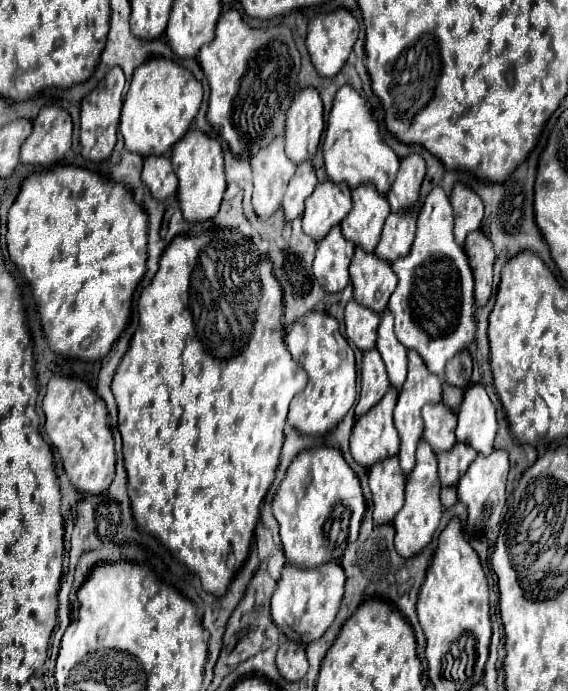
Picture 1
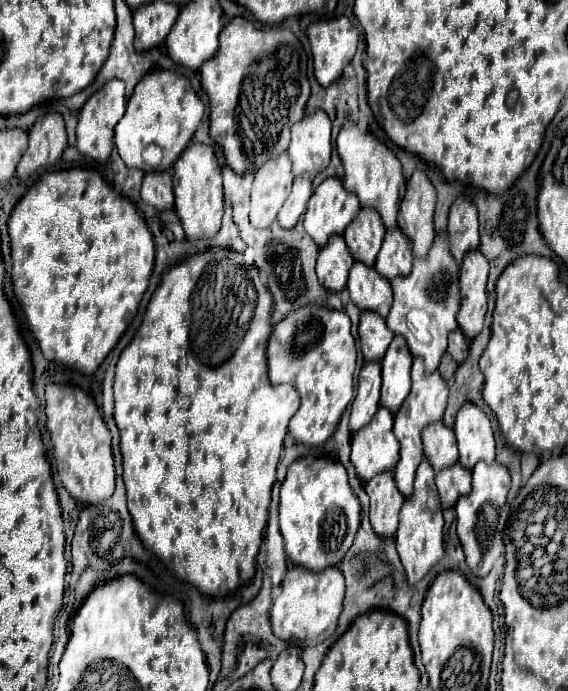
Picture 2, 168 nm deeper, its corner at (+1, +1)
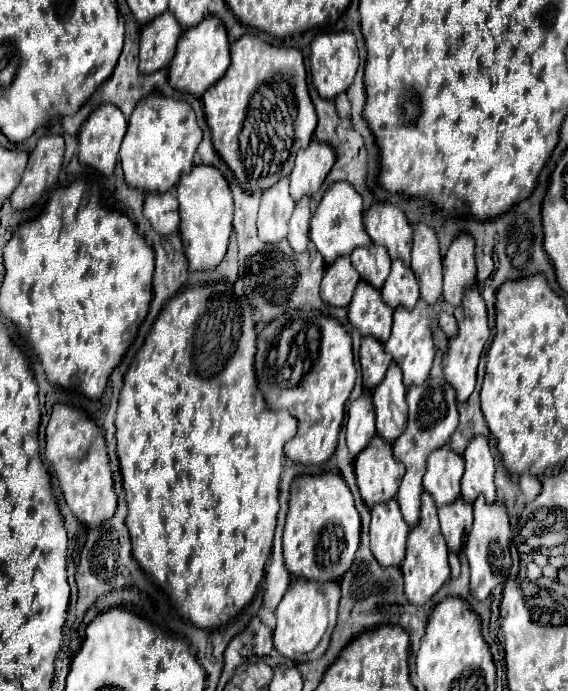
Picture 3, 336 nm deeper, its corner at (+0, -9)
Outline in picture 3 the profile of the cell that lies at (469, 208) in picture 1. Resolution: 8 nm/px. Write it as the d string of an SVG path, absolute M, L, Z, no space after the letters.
M466 232L458 234L450 244L444 260L444 288L442 296L450 306L458 306L464 288L476 282L474 238Z

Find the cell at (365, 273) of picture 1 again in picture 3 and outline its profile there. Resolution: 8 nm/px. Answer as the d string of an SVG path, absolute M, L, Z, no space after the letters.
M360 280L348 306L348 320L352 326L356 326L362 336L374 336L386 342L392 330L392 314L394 310L382 300L380 290Z

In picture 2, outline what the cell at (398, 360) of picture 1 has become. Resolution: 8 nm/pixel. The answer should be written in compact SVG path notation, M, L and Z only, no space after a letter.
M395 336L381 360L381 376L383 376L381 406L389 408L393 414L401 408L401 402L405 402L405 398L409 396L411 362L413 358L407 350L405 340L401 336Z

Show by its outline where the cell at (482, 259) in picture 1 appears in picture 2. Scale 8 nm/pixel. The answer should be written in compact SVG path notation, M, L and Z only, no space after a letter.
M471 250L461 264L461 306L457 312L457 324L469 340L473 340L483 330L483 318L487 312L487 274L489 262L479 250Z

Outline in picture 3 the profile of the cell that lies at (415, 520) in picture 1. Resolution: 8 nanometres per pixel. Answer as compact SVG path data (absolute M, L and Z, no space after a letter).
M422 492L420 522L408 534L406 556L404 556L404 562L400 564L400 568L404 574L404 594L406 594L408 602L416 604L416 606L422 606L450 578L448 546L440 532L440 524L438 524L438 516L436 516L436 502L428 492Z

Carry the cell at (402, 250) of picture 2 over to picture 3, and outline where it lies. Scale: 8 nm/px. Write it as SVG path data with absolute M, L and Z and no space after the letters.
M392 260L390 276L386 278L380 292L382 292L382 298L386 300L386 304L390 304L392 308L396 308L396 306L414 308L414 304L420 298L416 276L402 260Z

